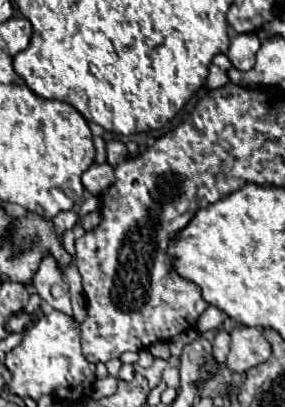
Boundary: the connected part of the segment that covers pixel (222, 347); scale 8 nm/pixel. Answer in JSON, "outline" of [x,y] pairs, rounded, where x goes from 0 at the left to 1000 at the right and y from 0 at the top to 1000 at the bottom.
{"outline":[[[768,816],[747,835],[747,880],[761,894],[782,894],[796,885],[796,870],[804,870],[804,821]]]}

